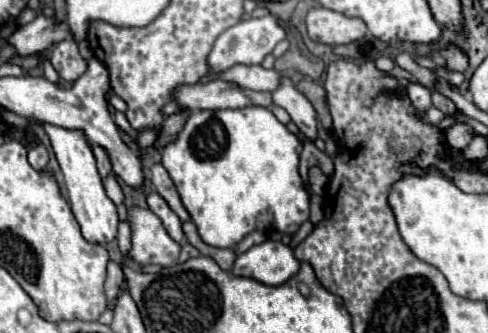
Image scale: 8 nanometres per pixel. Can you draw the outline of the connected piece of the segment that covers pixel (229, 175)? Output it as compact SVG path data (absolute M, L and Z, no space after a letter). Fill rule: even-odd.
M246 106L236 110L200 110L192 112L176 140L162 148L162 166L174 180L182 204L198 226L202 240L216 248L234 248L252 230L274 228L282 234L296 234L300 224L310 218L310 196L298 174L300 152L300 140L278 122L270 108Z

